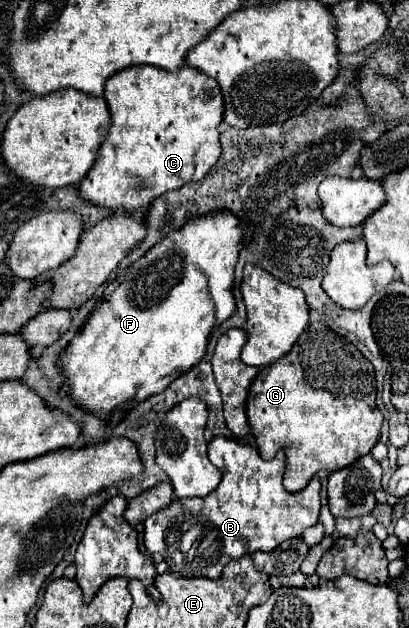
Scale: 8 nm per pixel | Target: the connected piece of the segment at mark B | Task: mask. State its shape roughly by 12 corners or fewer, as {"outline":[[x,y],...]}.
{"outline":[[214,437],[206,497],[144,521],[168,571],[218,579],[318,523],[320,481],[288,493],[283,450]]}

